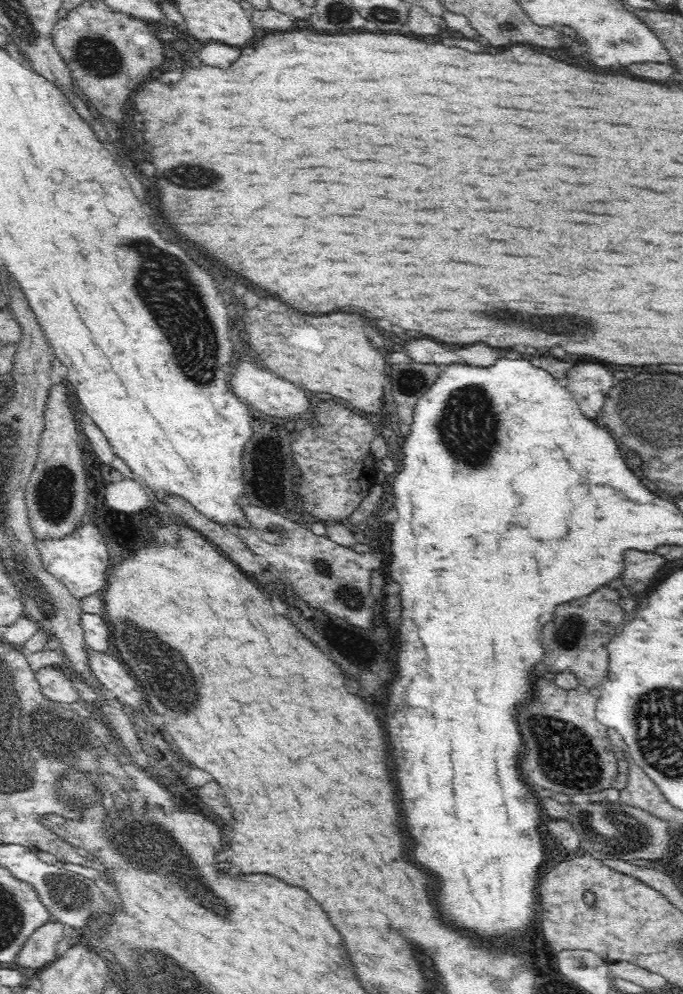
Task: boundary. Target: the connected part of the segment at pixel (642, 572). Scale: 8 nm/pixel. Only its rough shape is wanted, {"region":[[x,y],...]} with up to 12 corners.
{"region":[[626,554],[624,584],[642,592],[666,564],[658,554]]}

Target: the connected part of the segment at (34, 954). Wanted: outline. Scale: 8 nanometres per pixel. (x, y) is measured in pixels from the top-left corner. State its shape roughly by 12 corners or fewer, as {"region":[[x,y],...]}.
{"region":[[64,923],[38,927],[16,962],[35,970],[58,958]]}

